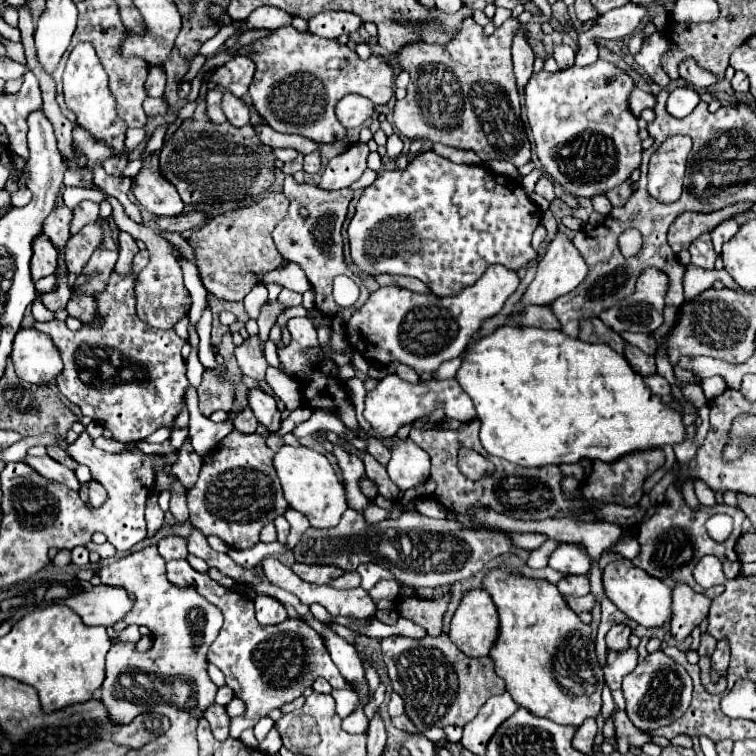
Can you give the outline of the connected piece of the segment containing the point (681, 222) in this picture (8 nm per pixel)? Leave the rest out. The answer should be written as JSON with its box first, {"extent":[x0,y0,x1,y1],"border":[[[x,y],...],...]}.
{"extent":[669,202,755,254],"border":[[[739,202],[739,204],[731,204],[725,206],[717,212],[709,212],[709,214],[697,214],[697,212],[683,212],[681,216],[675,218],[675,222],[669,228],[669,246],[673,248],[675,254],[679,254],[681,250],[687,250],[689,244],[705,234],[711,232],[713,228],[717,228],[717,224],[725,222],[725,218],[735,218],[737,214],[745,214],[751,210],[755,202]]]}

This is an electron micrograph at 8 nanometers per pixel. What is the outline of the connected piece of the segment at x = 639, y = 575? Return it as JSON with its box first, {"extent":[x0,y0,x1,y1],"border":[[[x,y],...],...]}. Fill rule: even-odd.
{"extent":[603,560,671,628],"border":[[[617,560],[617,566],[607,566],[603,572],[603,588],[607,598],[631,620],[645,628],[661,628],[671,620],[671,588],[655,580],[653,576],[647,576],[645,572],[639,572],[629,560]]]}

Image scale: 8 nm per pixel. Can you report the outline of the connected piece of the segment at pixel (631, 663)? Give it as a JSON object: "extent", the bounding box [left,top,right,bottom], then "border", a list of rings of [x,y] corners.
{"extent":[605,648,639,690],"border":[[[627,648],[623,652],[607,652],[607,666],[609,666],[609,676],[605,676],[605,682],[611,690],[619,690],[621,688],[621,680],[623,676],[627,676],[629,672],[635,670],[635,666],[639,664],[639,654],[635,648]]]}

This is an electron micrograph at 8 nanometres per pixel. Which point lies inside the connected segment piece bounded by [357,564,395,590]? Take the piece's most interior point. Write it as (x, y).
(370, 574)

